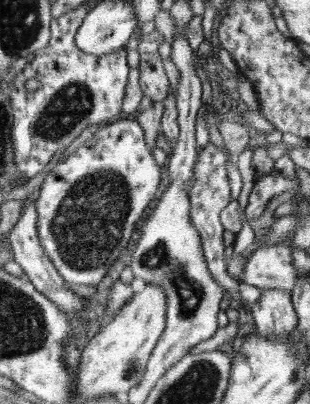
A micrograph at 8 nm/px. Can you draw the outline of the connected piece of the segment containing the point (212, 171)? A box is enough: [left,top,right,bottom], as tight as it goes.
[190,143,246,316]

